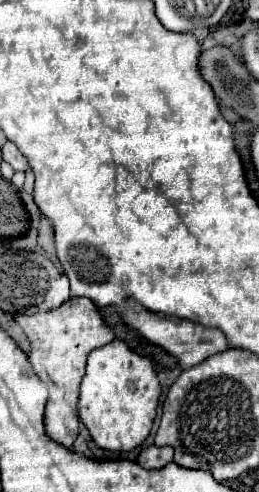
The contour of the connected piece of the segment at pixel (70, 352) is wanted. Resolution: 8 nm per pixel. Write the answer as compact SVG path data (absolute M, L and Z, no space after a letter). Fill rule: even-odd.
M74 297L68 299L62 307L48 311L48 313L38 313L30 317L16 317L20 323L22 331L30 339L30 351L28 359L38 373L38 377L48 385L50 397L44 413L44 423L46 423L46 433L62 443L64 447L72 447L76 435L78 435L78 397L80 397L80 383L84 377L84 367L86 367L86 357L92 349L98 349L114 339L112 331L104 323L98 307L88 299L88 297Z

